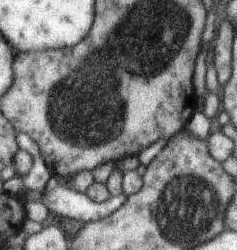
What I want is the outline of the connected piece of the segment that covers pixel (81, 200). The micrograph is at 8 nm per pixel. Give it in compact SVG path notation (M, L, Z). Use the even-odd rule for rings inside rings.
M58 184L53 189L44 187L42 201L48 211L61 217L76 219L76 221L92 222L108 217L114 213L127 199L123 193L116 197L110 196L102 203L91 200L85 192Z

